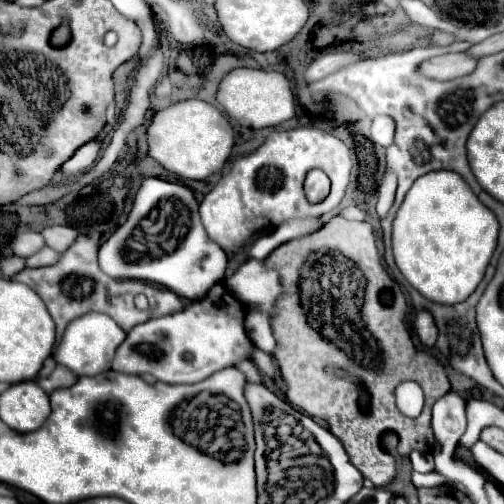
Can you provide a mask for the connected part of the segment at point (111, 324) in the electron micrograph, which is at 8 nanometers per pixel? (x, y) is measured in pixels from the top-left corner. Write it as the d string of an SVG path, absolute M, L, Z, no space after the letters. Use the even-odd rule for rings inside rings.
M87 314L79 320L73 320L67 326L67 332L63 334L63 340L55 352L55 360L69 370L73 370L77 376L97 376L101 372L111 370L111 362L115 356L115 350L123 340L127 338L125 330L107 314Z

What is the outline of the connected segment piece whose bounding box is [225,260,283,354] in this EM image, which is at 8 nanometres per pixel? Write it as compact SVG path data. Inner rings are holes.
M247 260L239 266L239 270L225 280L225 286L231 290L231 294L241 300L243 304L251 304L251 310L247 312L247 332L251 338L269 338L269 354L275 352L275 338L271 330L271 308L275 306L277 298L281 296L281 280L273 268L265 264L265 260Z

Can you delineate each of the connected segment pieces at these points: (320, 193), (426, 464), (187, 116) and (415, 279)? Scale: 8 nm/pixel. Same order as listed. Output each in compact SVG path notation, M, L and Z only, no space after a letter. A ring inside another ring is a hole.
M311 170L305 178L305 195L309 202L319 203L330 192L330 180L323 170Z
M416 450L411 452L409 456L412 468L420 473L429 473L434 471L435 464L432 454L423 454Z
M183 100L153 116L151 126L147 128L147 142L149 156L169 172L181 178L205 180L225 166L235 144L235 132L225 114L215 106L203 100Z
M435 170L421 176L407 192L397 218L393 222L393 254L399 270L407 282L419 290L427 300L439 304L457 304L467 300L485 276L485 268L497 248L499 222L497 216L473 194L461 174L451 170Z

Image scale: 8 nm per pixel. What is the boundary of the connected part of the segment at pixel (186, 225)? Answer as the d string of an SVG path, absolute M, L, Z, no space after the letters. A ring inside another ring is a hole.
M145 178L143 186L139 188L133 200L133 208L127 222L121 228L117 228L117 232L99 248L101 270L111 278L145 280L145 282L165 286L185 300L199 300L199 296L207 294L213 284L225 278L227 254L213 240L209 240L199 220L197 208L199 204L187 186L179 182L167 182L161 178ZM163 198L167 198L169 204L163 204ZM157 208L169 210L167 228L163 230L163 234L153 234L149 230L145 232L141 228L141 220L151 210L157 210ZM125 254L127 254L127 260L125 260ZM149 258L155 258L155 260L149 260Z

